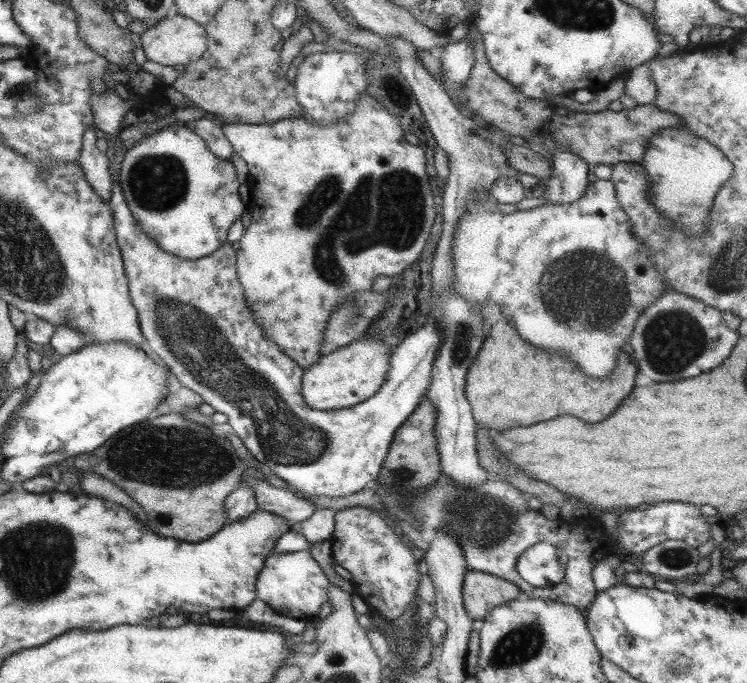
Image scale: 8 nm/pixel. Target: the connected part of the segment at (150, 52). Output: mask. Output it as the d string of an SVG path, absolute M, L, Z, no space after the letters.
M180 14L157 21L139 39L146 60L163 66L197 62L207 42L204 28Z

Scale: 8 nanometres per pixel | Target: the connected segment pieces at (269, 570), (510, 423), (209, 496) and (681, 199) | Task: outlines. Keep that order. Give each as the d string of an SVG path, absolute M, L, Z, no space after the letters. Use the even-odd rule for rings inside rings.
M308 550L269 553L263 568L257 573L255 583L256 597L269 605L274 612L303 621L317 617L321 604L328 602L329 587L330 580L327 580L326 574Z
M506 315L488 326L485 342L465 375L465 399L471 407L476 429L507 430L551 420L559 414L571 414L595 424L607 418L635 388L637 368L621 350L615 369L605 379L591 380L579 374L565 358L541 352L521 340L513 321Z
M163 414L142 422L126 426L127 430L119 430L91 454L77 454L73 461L75 468L99 474L117 484L145 510L147 526L155 534L188 543L207 540L226 523L223 505L231 491L239 486L242 473L246 470L245 462L237 457L230 442L222 440L221 436L214 436L205 425L185 419L181 414ZM89 456L99 458L99 462L87 462Z
M679 126L657 130L648 144L638 165L648 177L650 203L662 215L679 223L686 237L700 235L705 230L707 210L715 193L731 176L731 164L709 142L697 140L694 134Z

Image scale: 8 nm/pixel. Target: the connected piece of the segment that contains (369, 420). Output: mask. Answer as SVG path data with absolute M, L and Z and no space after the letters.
M118 183L112 184L109 202L113 217L116 243L120 257L122 258L124 275L128 282L128 298L133 308L137 311L138 327L143 338L145 338L145 342L147 342L146 346L152 350L155 356L158 356L157 360L159 364L167 367L167 370L175 375L177 381L179 381L184 388L197 393L197 396L203 400L204 404L208 404L215 412L225 415L225 418L227 418L226 422L231 426L233 434L243 442L243 446L253 455L253 458L263 467L271 470L271 473L275 474L277 478L281 478L281 480L287 482L289 486L301 492L303 497L299 498L308 501L309 496L328 496L329 498L347 496L348 494L353 494L353 492L361 490L369 480L373 480L380 471L381 462L389 451L395 430L398 429L398 426L405 419L409 418L409 414L412 414L413 410L419 406L419 402L423 400L426 394L429 381L431 380L429 372L431 372L435 351L440 343L440 334L438 333L438 326L434 324L434 318L429 317L423 326L416 331L412 331L410 335L407 335L391 350L387 375L385 375L385 379L383 379L383 385L379 386L379 390L377 390L375 394L372 394L370 398L345 409L311 410L311 408L303 402L303 398L301 398L301 378L304 371L299 369L296 362L293 362L286 354L283 354L283 351L279 350L278 346L275 346L275 344L262 334L262 330L258 327L258 324L252 320L252 316L250 316L250 310L248 310L248 306L246 306L241 285L236 277L236 251L233 250L231 243L221 243L211 254L193 260L182 259L172 254L167 254L157 246L157 243L152 238L149 238L144 231L139 228L139 225L129 212Z

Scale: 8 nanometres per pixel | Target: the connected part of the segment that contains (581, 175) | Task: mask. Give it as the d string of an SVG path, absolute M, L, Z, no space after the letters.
M555 149L551 154L551 177L545 181L545 203L568 203L577 200L584 191L588 164L571 151Z

